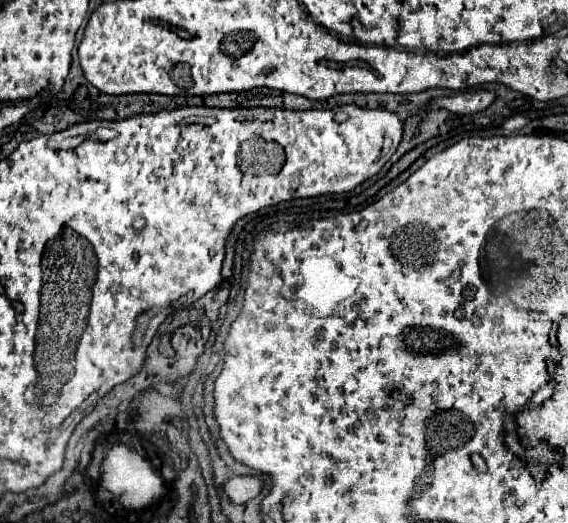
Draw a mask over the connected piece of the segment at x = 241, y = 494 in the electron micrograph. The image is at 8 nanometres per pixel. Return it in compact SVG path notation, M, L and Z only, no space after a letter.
M232 476L222 484L222 490L234 504L246 504L254 496L258 496L260 486L262 482L254 476Z

